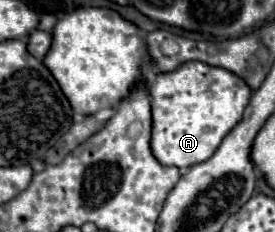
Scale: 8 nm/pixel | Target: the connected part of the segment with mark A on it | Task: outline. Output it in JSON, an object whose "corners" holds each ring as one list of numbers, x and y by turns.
{"corners":[[187,62,179,70,159,74,151,86,153,134,151,150,163,166,189,168,209,160,221,140,241,122,251,88,243,78,203,62]]}

